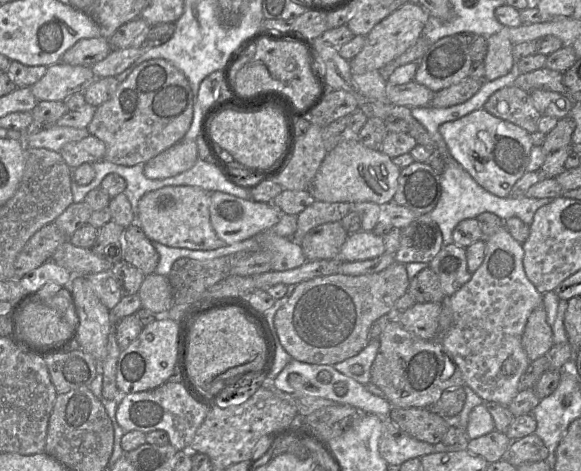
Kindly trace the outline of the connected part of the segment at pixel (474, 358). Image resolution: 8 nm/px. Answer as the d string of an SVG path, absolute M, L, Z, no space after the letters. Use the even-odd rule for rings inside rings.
M505 226L483 239L486 240L484 260L470 280L449 297L453 322L448 331L439 336L439 341L452 355L468 387L486 401L508 406L518 393L518 384L525 372L517 361L523 353L522 335L531 313L543 304L543 294L527 278L522 244L511 236Z

